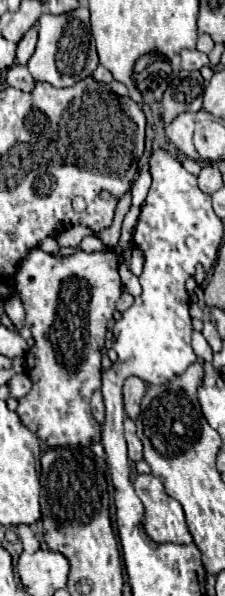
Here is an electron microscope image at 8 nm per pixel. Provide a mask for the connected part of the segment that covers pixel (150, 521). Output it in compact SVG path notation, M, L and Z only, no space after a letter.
M152 474L136 476L134 490L146 508L144 530L158 544L190 544L192 534L188 530L184 510L180 502L164 492L162 482Z

